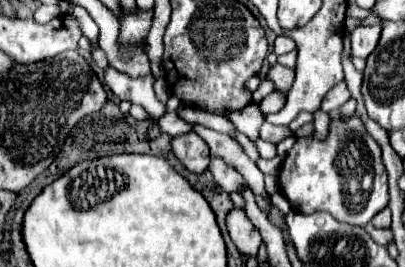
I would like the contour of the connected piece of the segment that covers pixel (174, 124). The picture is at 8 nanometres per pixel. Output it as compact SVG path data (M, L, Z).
M170 97L168 103L166 103L166 113L158 119L158 127L160 127L160 131L166 133L166 135L170 135L170 137L184 135L184 133L192 131L190 125L178 117L178 105L180 105L178 98Z

